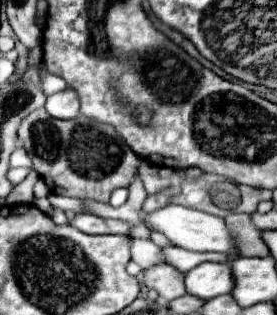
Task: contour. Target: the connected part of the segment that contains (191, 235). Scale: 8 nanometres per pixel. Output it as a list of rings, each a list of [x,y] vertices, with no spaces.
[[[167,205],[167,207],[151,211],[151,213],[139,211],[139,217],[141,217],[141,221],[147,223],[147,227],[151,231],[163,233],[177,247],[183,247],[189,251],[221,251],[221,253],[229,253],[231,249],[235,249],[235,243],[227,233],[225,221],[219,217],[213,217],[209,213],[181,207],[181,205]]]

